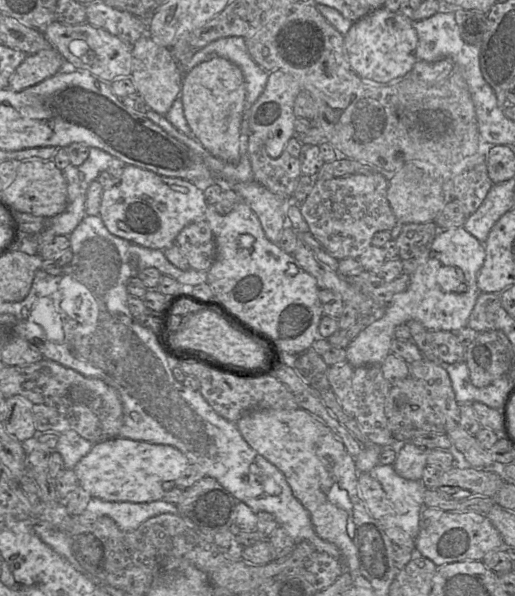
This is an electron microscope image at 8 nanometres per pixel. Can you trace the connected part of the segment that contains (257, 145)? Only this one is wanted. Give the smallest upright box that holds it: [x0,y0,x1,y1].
[248,133,302,196]

